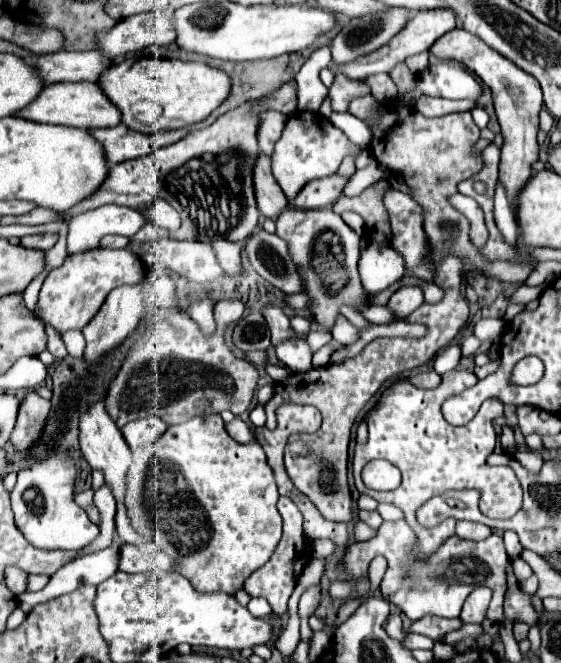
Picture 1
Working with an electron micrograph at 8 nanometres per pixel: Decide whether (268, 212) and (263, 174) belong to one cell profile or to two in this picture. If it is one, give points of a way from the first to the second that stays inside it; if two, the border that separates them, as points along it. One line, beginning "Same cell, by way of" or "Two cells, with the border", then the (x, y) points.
Same cell, by way of (269, 193)

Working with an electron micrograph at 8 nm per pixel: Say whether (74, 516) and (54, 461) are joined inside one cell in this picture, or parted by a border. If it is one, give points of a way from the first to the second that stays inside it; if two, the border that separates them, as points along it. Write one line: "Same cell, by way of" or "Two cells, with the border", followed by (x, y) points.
Same cell, by way of (64, 508)

